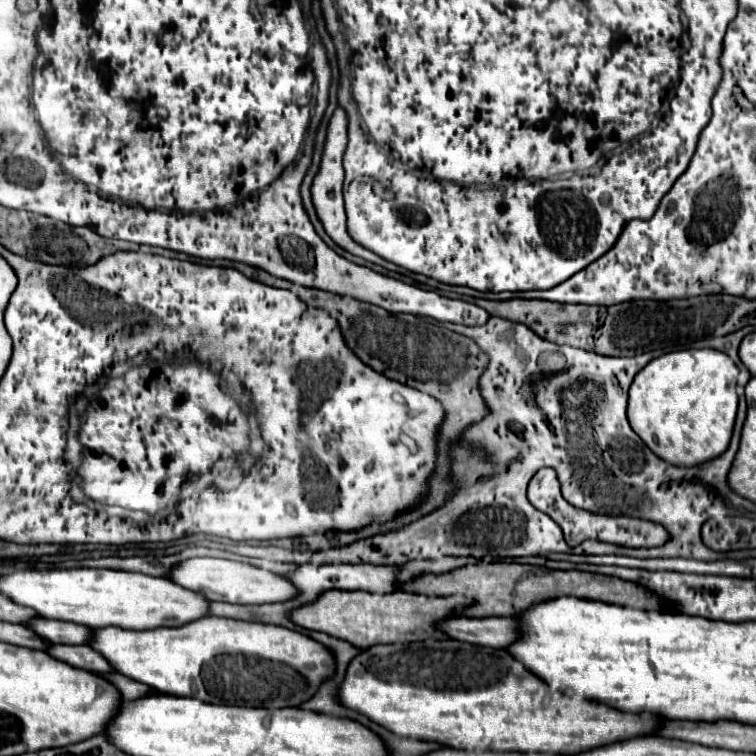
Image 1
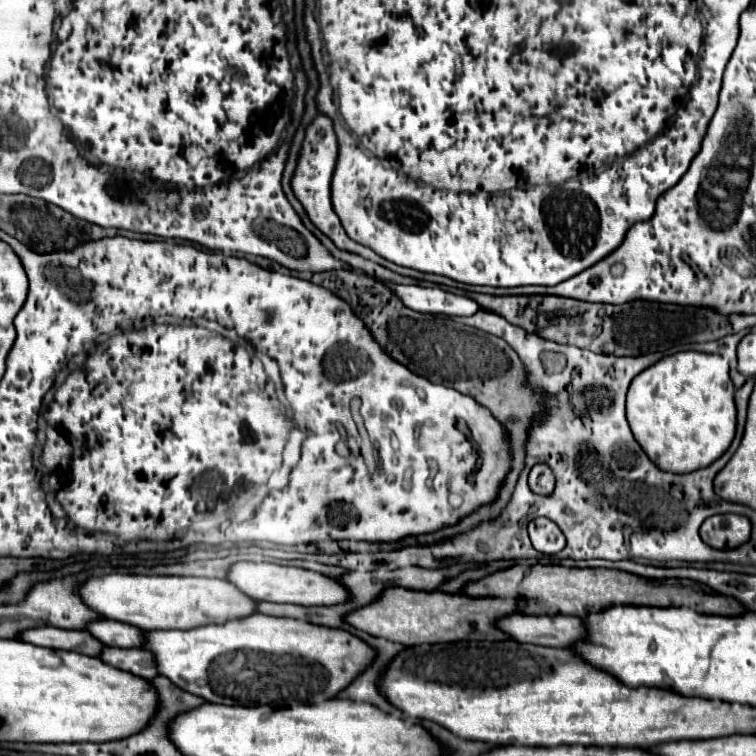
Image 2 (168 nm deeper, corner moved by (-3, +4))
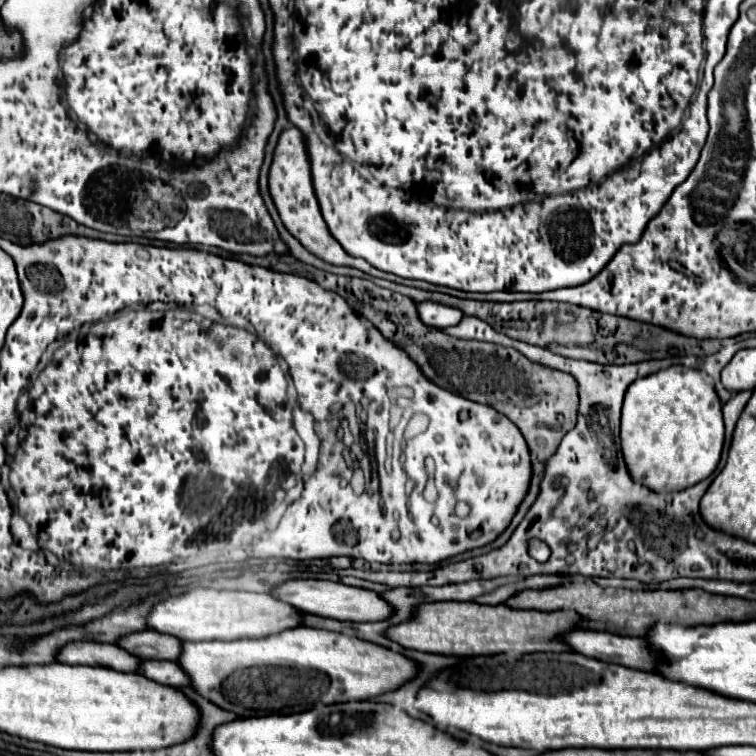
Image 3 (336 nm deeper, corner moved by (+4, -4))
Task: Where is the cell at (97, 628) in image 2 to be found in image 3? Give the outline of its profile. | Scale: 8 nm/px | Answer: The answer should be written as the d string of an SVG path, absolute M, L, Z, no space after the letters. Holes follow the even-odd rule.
M153 629L131 633L119 641L119 647L127 649L129 653L141 657L141 659L171 659L177 661L177 655L181 655L181 639L173 635L165 635Z

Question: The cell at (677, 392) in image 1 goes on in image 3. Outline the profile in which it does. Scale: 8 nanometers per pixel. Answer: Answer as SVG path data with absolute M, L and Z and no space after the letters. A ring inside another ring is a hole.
M673 365L629 385L621 415L621 451L629 477L651 491L683 491L707 479L721 459L723 415L705 371Z

